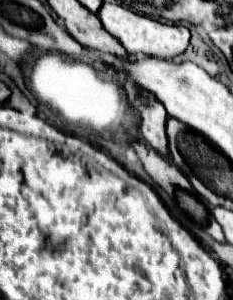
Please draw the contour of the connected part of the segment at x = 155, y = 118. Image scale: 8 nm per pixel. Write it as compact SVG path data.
M121 79L121 85L125 89L127 101L129 105L139 111L141 123L139 123L139 131L143 135L143 139L161 155L167 155L167 135L165 135L165 121L167 121L167 111L165 107L161 107L161 101L153 99L153 95L149 95L149 91L141 91L139 87L135 87L133 83Z

